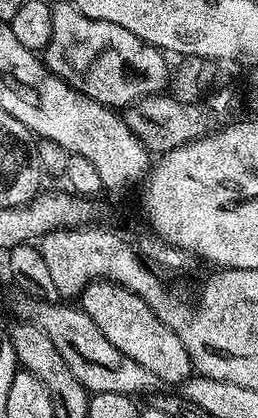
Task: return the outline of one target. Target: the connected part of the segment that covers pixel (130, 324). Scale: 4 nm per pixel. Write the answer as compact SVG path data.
M101 280L90 282L84 287L78 305L86 312L86 316L90 316L90 320L94 320L94 324L98 324L102 336L106 336L106 340L110 340L110 344L114 344L122 356L130 356L130 360L142 364L146 372L154 372L157 383L164 385L165 382L168 385L165 387L176 388L193 377L192 361L182 340L178 340L178 336L174 336L174 332L166 328L162 320L158 320L142 296L134 296L134 292L122 288L116 282Z

